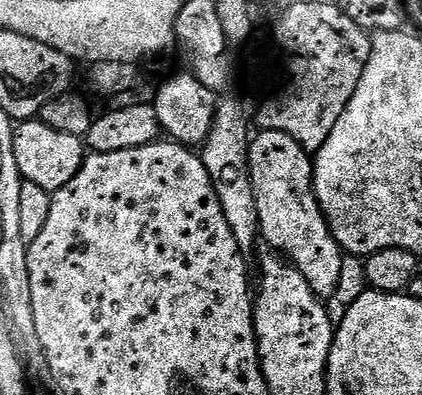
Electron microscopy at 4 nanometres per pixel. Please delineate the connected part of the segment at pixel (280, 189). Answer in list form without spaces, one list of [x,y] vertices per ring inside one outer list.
[[[267,129],[258,134],[249,146],[249,170],[255,187],[255,203],[259,207],[260,240],[264,244],[266,241],[274,254],[298,269],[318,297],[336,298],[346,254],[335,239],[313,190],[314,158],[283,131]]]

